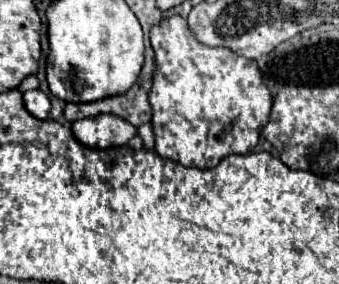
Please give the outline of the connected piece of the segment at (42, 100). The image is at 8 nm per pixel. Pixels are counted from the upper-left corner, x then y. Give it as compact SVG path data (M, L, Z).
M35 89L35 91L27 91L23 93L23 101L25 101L25 107L31 115L35 115L37 119L47 119L49 117L49 111L51 111L51 101L49 97Z

